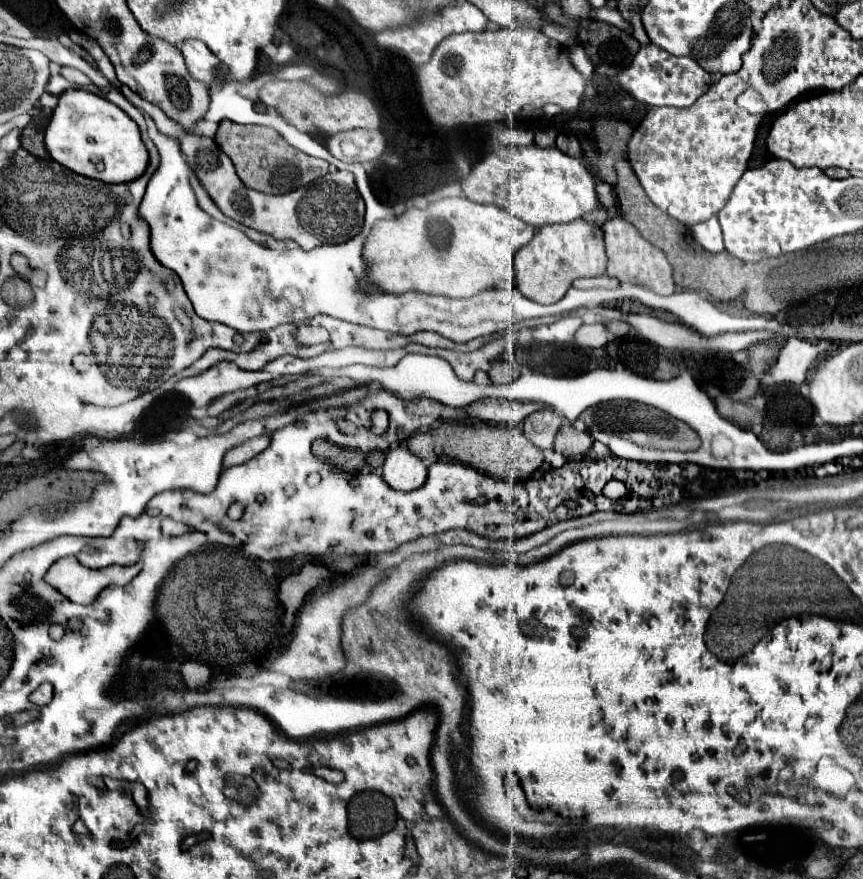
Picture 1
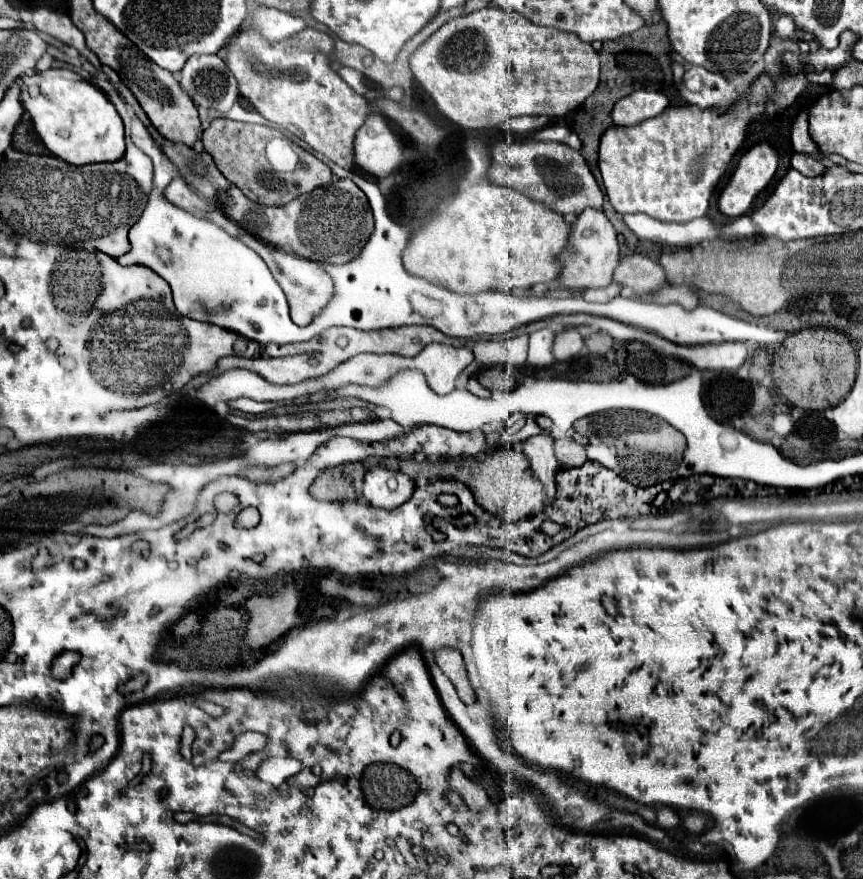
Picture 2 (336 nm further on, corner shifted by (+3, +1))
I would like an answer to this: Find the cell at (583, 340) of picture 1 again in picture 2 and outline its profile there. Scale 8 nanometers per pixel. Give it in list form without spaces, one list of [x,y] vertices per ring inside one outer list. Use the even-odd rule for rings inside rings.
[[[565,329],[555,335],[553,355],[557,361],[567,361],[567,359],[579,355],[583,351],[583,347],[585,347],[583,337],[575,329]]]

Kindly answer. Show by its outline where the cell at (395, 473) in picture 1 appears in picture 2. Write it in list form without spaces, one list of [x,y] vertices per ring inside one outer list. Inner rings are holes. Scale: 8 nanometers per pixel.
[[[375,467],[367,471],[363,483],[365,501],[379,509],[395,509],[403,505],[405,501],[411,499],[413,491],[415,485],[407,475],[383,467]]]

